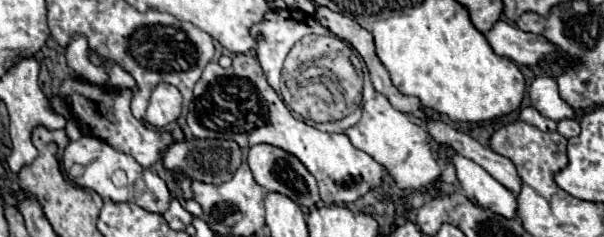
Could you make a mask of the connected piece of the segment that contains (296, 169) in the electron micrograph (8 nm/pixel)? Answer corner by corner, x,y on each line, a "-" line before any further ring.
254,145
250,147
248,151
248,165
254,173
254,179
260,187
264,187
266,191
278,191
286,197
290,197
292,201
296,201
298,205
304,205
304,207
314,207
318,205
320,201
320,195
318,195
318,185
316,185
316,179
312,177
312,173
302,165
302,161
298,157
294,157
292,153
280,149
280,147
274,147
274,145

